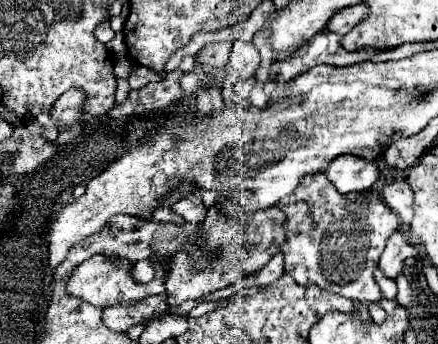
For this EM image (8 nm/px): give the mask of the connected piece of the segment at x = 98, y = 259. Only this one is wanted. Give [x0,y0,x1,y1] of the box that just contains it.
[67,254,165,308]

